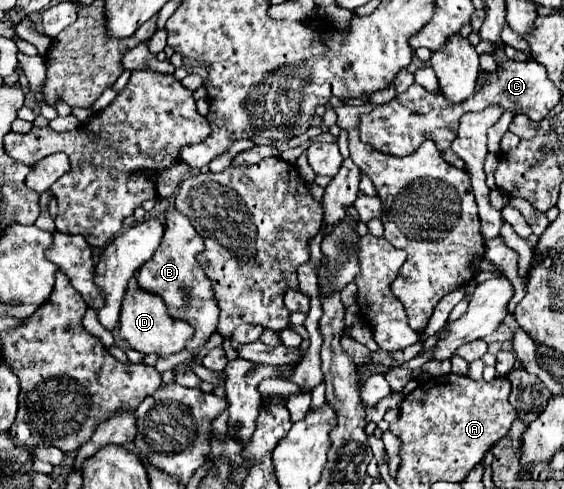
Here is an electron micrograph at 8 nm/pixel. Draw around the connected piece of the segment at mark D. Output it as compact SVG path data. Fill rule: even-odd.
M135 287L133 293L123 297L121 303L121 335L123 339L141 353L157 353L161 357L169 357L173 353L179 353L185 347L185 341L193 337L195 329L183 321L173 317L167 311L167 305L161 297L155 297L153 293L147 293L145 289Z

